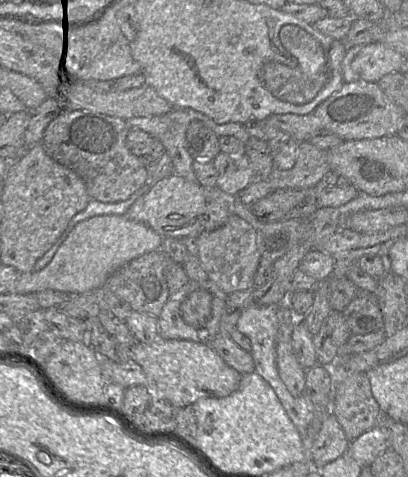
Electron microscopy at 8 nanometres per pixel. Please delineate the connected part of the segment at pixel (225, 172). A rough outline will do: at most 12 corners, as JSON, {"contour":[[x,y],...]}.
{"contour":[[219,152],[216,187],[236,196],[257,179],[246,155]]}

